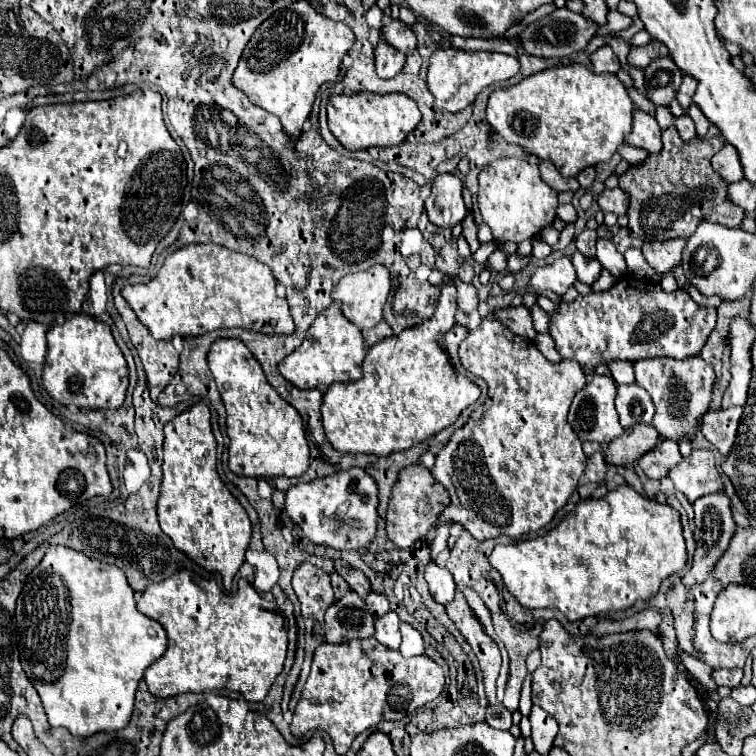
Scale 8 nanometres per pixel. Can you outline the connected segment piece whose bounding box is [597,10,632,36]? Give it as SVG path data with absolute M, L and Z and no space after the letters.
M610 10L607 15L607 24L597 31L598 36L605 36L609 33L617 33L626 30L632 24L632 19L617 10Z

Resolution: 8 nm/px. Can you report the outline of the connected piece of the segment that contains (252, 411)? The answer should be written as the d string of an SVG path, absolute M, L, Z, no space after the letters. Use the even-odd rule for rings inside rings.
M219 338L219 340L213 342L207 360L209 360L209 370L213 372L215 382L217 382L217 390L219 390L219 394L221 394L223 402L225 402L225 408L227 408L227 436L229 436L229 440L231 440L231 442L229 442L229 468L231 468L235 474L239 474L239 476L253 476L253 478L277 478L277 476L287 476L287 478L291 478L291 476L303 476L303 474L307 472L307 468L309 468L309 444L307 444L307 440L305 440L305 430L303 430L301 416L299 416L299 412L297 412L289 402L281 400L281 396L277 394L277 390L267 382L267 376L265 376L261 364L257 362L257 358L251 354L251 350L249 350L241 340L237 340L237 338Z

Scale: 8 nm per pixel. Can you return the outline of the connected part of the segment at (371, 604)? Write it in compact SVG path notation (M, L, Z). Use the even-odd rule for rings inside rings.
M371 592L365 602L367 602L367 610L369 610L375 618L379 618L379 616L383 616L383 614L389 612L389 600L387 600L387 596L383 596L383 594Z

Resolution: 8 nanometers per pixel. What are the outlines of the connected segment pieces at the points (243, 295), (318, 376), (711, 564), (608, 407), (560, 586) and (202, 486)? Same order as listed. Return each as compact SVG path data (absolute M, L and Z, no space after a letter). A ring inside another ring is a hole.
M191 244L191 246L183 246L183 248L179 248L177 252L169 254L167 260L165 260L165 264L161 266L159 274L157 274L153 280L149 280L147 284L125 286L121 294L123 294L123 298L127 300L127 304L135 310L137 318L149 328L149 332L153 334L155 340L171 340L171 338L177 336L177 334L183 336L183 338L187 338L187 336L199 336L199 334L205 334L205 332L211 332L211 330L219 330L219 328L251 328L251 330L257 330L257 332L263 332L263 334L271 334L271 336L273 336L273 334L293 334L293 332L295 332L295 324L293 324L293 318L291 318L291 312L289 312L289 304L287 304L285 298L279 298L279 296L277 296L275 288L277 288L277 280L275 280L275 276L271 274L271 268L267 268L267 266L265 266L263 262L259 262L257 258L251 258L251 256L247 256L247 254L237 254L237 252L227 250L227 248L221 248L221 246L217 246L217 244Z
M333 302L315 318L301 346L279 364L279 372L297 388L329 388L333 382L359 380L365 352L361 330L343 316L341 304Z
M717 492L717 494L709 494L709 496L703 496L699 500L693 502L693 508L695 508L695 530L693 530L693 538L695 538L695 544L697 544L697 550L695 550L695 556L693 556L693 564L691 564L691 570L683 576L683 584L689 588L693 584L701 584L701 580L707 580L717 564L717 560L723 556L725 548L729 546L729 540L733 538L733 532L735 532L735 522L733 522L733 516L731 516L731 508L729 508L729 498L725 492Z
M593 376L591 382L587 382L585 388L581 388L569 408L569 424L575 430L575 434L579 436L579 440L589 440L589 442L597 442L601 446L609 444L613 438L621 436L623 428L619 424L617 418L617 410L615 410L615 380L611 376Z
M629 484L607 492L603 498L581 500L557 528L533 540L523 540L511 546L495 546L489 562L503 576L509 592L525 608L557 608L567 620L583 620L587 616L619 612L631 608L639 598L649 600L657 594L661 582L683 570L687 562L683 528L679 512L669 504L659 504L641 496Z
M203 402L181 412L165 426L163 484L161 484L161 496L157 502L157 514L159 514L161 530L173 540L173 544L205 570L219 572L223 578L225 590L231 590L233 578L237 570L241 568L241 564L245 562L245 550L249 548L249 538L251 538L251 522L245 508L227 490L227 486L217 474L215 448L217 448L217 442L211 432L211 412Z

